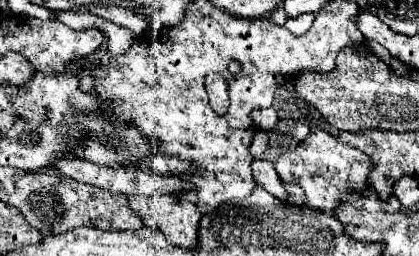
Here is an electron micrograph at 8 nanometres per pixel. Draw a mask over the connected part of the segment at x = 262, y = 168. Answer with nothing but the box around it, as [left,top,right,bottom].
[252,159,288,201]

